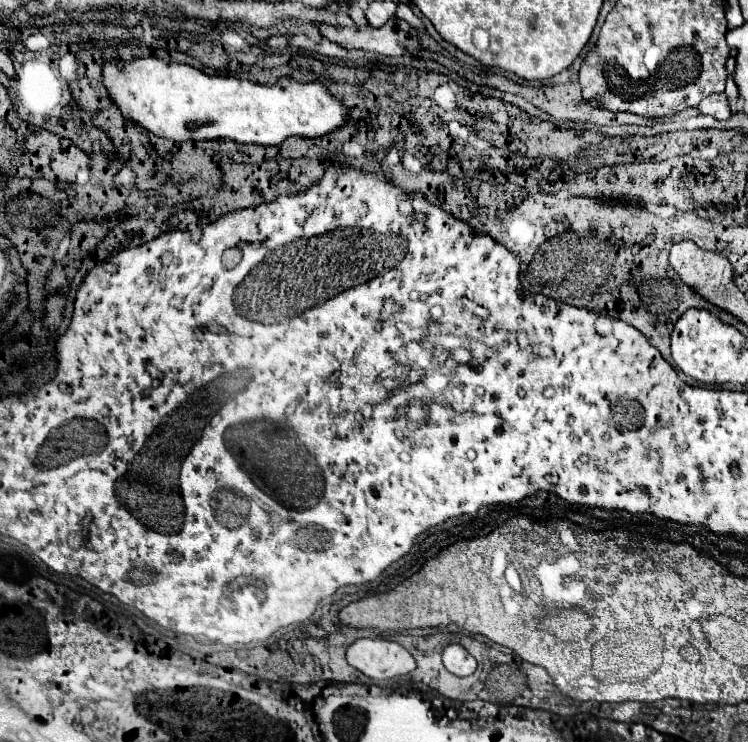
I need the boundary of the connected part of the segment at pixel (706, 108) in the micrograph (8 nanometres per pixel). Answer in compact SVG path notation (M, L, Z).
M726 93L710 95L710 97L704 99L702 103L698 103L696 107L698 107L698 111L700 111L702 115L710 115L710 117L714 117L714 119L718 119L718 121L726 121L726 119L732 115Z

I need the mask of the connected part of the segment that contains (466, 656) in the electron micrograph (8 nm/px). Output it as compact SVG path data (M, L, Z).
M450 643L442 651L442 663L444 667L460 677L472 675L476 671L476 659L458 643Z

